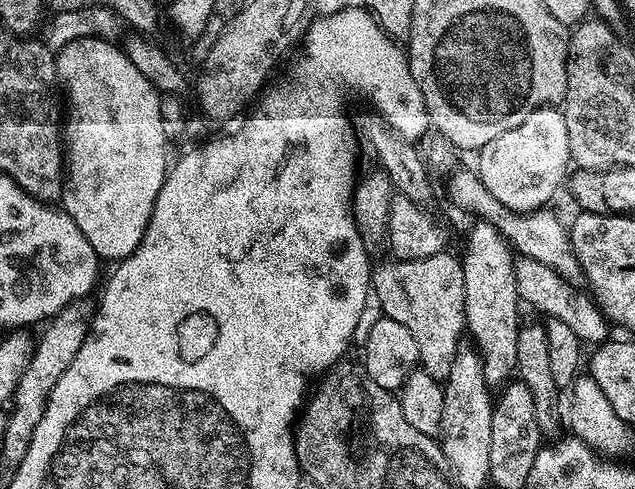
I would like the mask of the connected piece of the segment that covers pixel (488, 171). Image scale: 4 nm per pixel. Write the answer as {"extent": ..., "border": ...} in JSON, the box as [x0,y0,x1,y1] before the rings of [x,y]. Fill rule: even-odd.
{"extent":[476,107,571,215],"border":[[[557,107],[536,109],[519,123],[519,127],[499,135],[499,139],[491,139],[476,157],[477,178],[503,207],[518,215],[544,209],[550,204],[553,192],[560,187],[565,168],[571,165],[565,114]]]}

